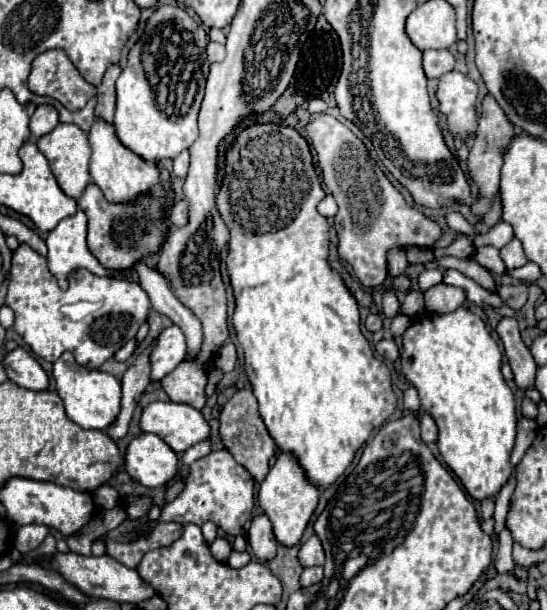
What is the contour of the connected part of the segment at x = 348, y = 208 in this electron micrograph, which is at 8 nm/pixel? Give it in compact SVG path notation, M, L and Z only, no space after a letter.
M319 115L313 121L309 121L303 127L303 137L313 145L313 151L317 153L317 163L323 173L323 183L333 193L339 211L335 215L335 229L337 229L337 251L343 261L347 261L353 269L357 279L365 289L381 287L387 279L387 253L389 249L407 249L407 247L419 247L419 249L431 249L443 235L443 229L439 223L425 217L417 207L411 207L403 195L387 181L387 175L379 169L375 159L369 157L363 141L359 145L359 139L353 135L349 127L345 127L341 121L337 121L333 115Z

